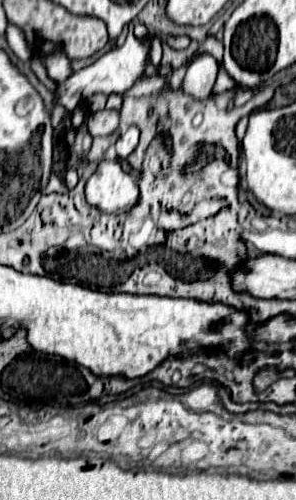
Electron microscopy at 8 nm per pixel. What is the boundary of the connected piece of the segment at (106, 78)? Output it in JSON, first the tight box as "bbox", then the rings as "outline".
{"bbox":[55,22,151,111],"outline":[[[135,22],[129,24],[129,37],[125,41],[123,47],[117,47],[109,53],[105,53],[101,59],[97,59],[93,65],[75,71],[65,83],[59,83],[59,95],[55,97],[57,105],[65,105],[67,111],[73,111],[81,101],[89,99],[95,93],[119,93],[123,95],[127,89],[131,89],[137,81],[141,81],[145,77],[145,71],[149,67],[151,61],[151,39],[137,39],[133,34]]]}

